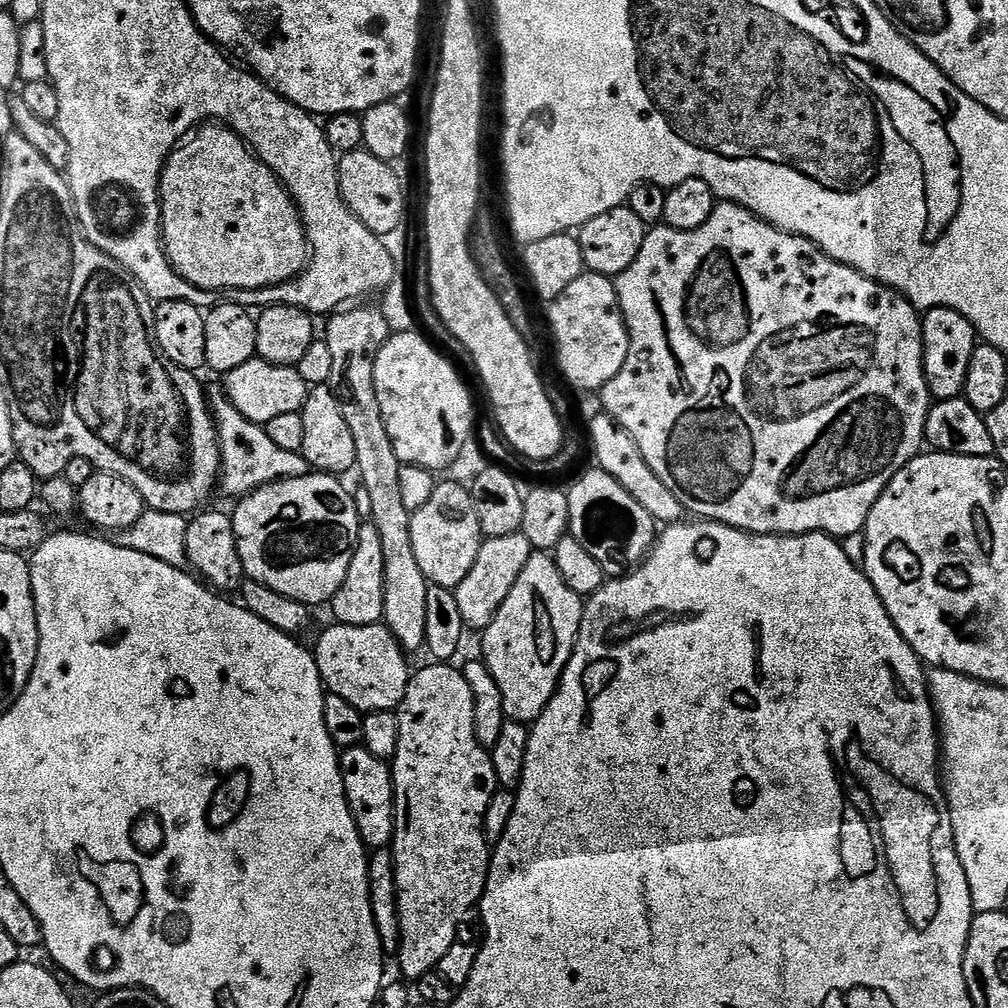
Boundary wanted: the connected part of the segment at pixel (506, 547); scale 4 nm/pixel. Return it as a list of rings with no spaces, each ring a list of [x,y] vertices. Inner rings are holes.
[[[521,531],[506,534],[506,538],[487,538],[481,543],[470,574],[466,574],[466,578],[462,578],[462,582],[454,590],[465,629],[483,630],[496,620],[502,602],[506,602],[510,590],[514,590],[514,582],[518,582],[518,574],[522,574],[522,566],[530,562],[533,551]]]

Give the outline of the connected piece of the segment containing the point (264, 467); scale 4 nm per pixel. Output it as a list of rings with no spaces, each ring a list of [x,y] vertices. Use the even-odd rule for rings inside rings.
[[[223,391],[211,393],[210,407],[216,421],[216,433],[220,435],[219,487],[228,496],[243,498],[266,484],[277,480],[289,480],[309,475],[310,469],[303,455],[290,450],[281,450],[266,434],[264,425],[250,422],[242,415]]]

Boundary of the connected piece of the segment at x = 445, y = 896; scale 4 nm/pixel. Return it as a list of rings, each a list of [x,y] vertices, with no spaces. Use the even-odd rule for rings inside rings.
[[[428,662],[425,668],[420,668],[411,673],[408,689],[404,701],[400,704],[398,715],[400,717],[400,741],[398,754],[390,762],[394,794],[396,795],[396,835],[392,837],[392,857],[396,860],[396,885],[398,886],[398,910],[400,911],[400,972],[405,981],[415,982],[426,974],[437,971],[450,946],[458,943],[456,936],[460,932],[460,923],[468,916],[468,911],[475,909],[482,897],[484,887],[488,881],[488,862],[490,859],[490,841],[484,833],[484,819],[486,810],[492,801],[492,795],[497,792],[498,785],[494,774],[494,762],[489,749],[478,742],[474,734],[474,694],[470,694],[470,682],[466,682],[463,671],[448,662]]]

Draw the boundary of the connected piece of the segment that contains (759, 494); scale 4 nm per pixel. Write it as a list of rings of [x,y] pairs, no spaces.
[[[731,202],[717,203],[714,214],[710,214],[709,220],[698,230],[683,232],[663,226],[653,227],[645,235],[642,250],[638,250],[638,258],[634,258],[634,262],[621,276],[615,277],[614,283],[620,299],[620,309],[628,327],[630,350],[626,354],[626,366],[622,366],[622,370],[618,370],[618,374],[614,374],[614,378],[610,378],[610,382],[606,382],[606,386],[598,393],[600,404],[604,407],[601,409],[612,419],[617,420],[628,431],[630,438],[634,438],[642,458],[646,458],[646,466],[650,466],[650,470],[654,470],[654,474],[658,474],[658,478],[666,482],[666,487],[674,493],[674,498],[678,498],[685,513],[692,515],[693,512],[693,517],[725,524],[743,532],[752,532],[755,536],[804,536],[808,532],[825,532],[828,536],[843,538],[863,532],[864,524],[870,518],[870,510],[874,502],[878,502],[882,490],[886,490],[890,478],[894,478],[894,474],[898,474],[898,470],[902,470],[902,466],[909,464],[914,457],[921,455],[926,444],[924,431],[930,407],[930,393],[924,377],[924,326],[921,313],[915,306],[896,289],[866,278],[858,270],[830,258],[812,240],[792,236],[773,224],[768,224],[761,216],[755,216],[750,210]]]

